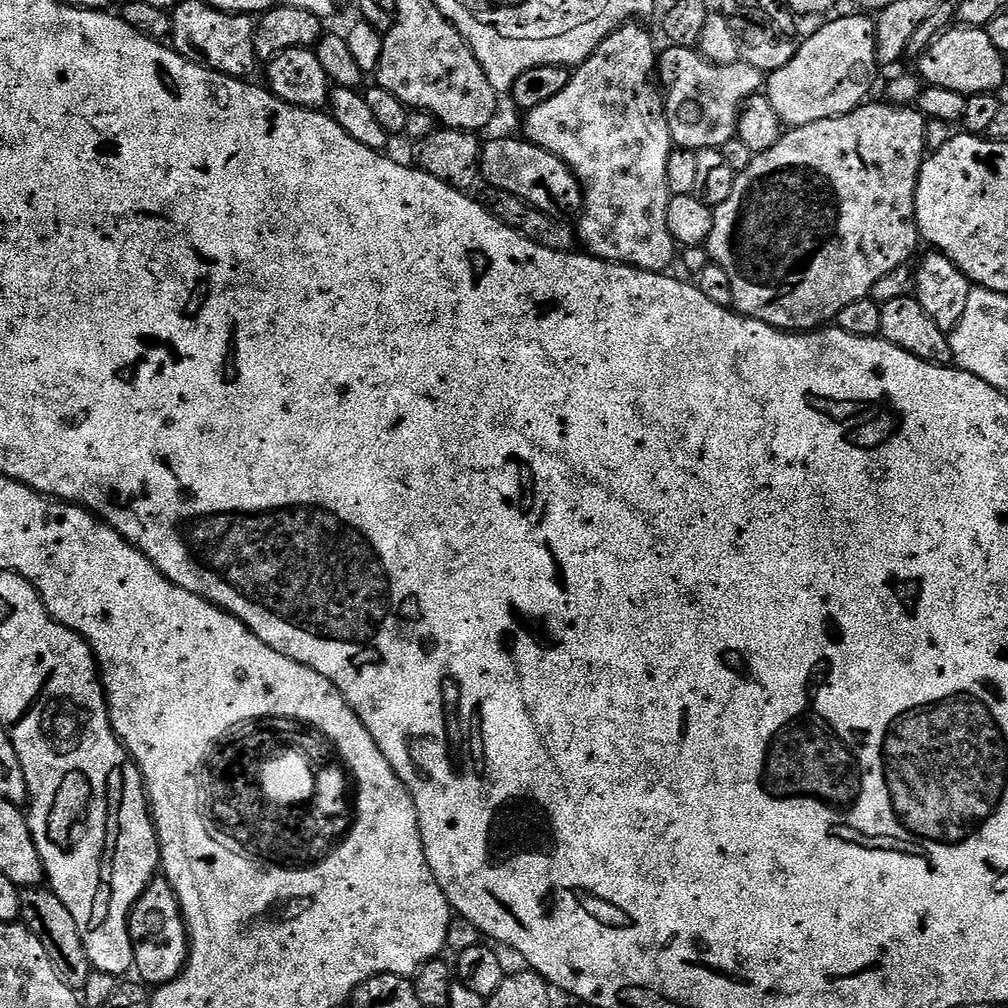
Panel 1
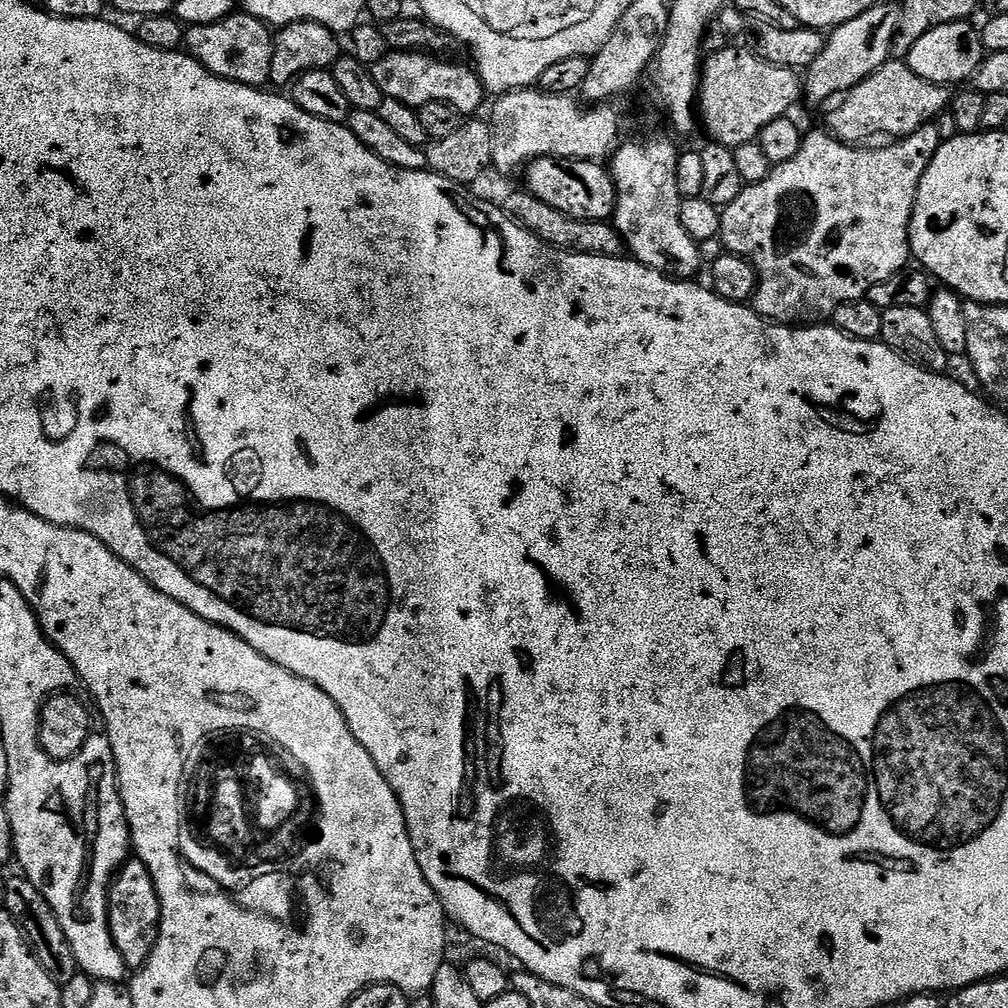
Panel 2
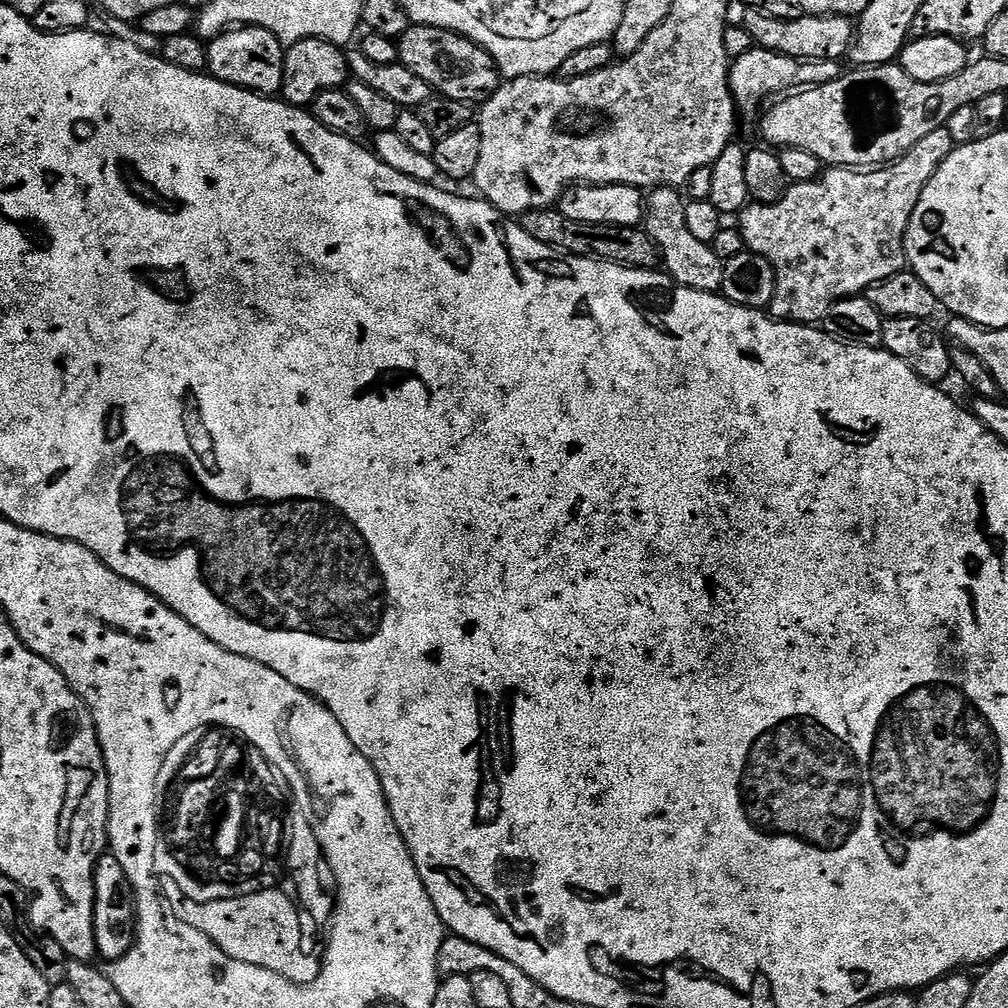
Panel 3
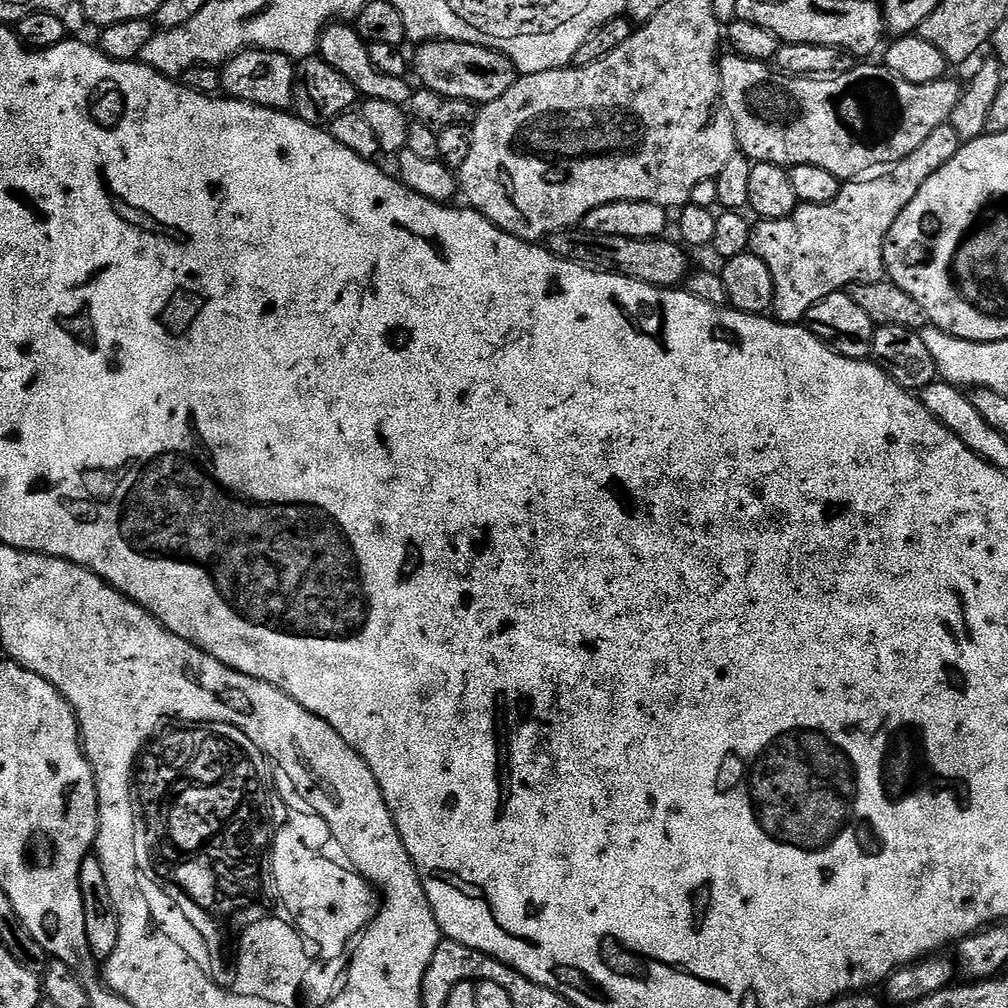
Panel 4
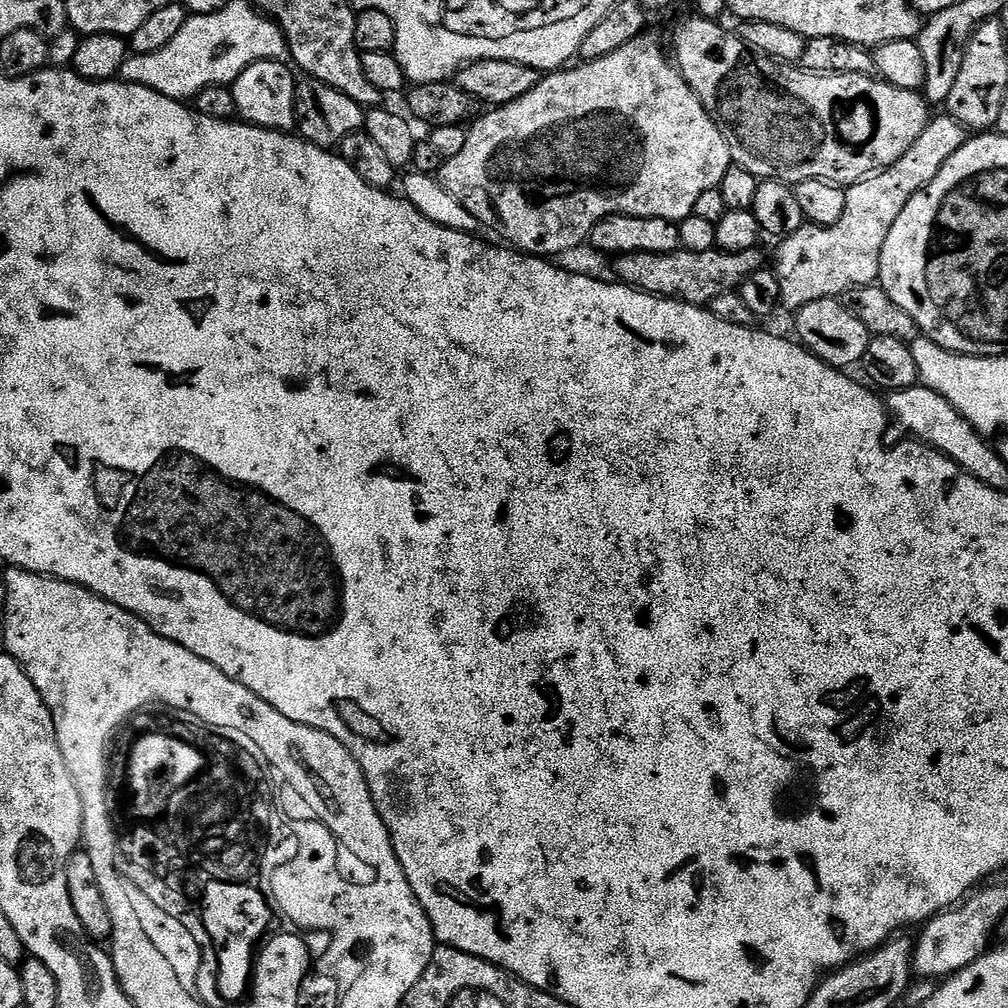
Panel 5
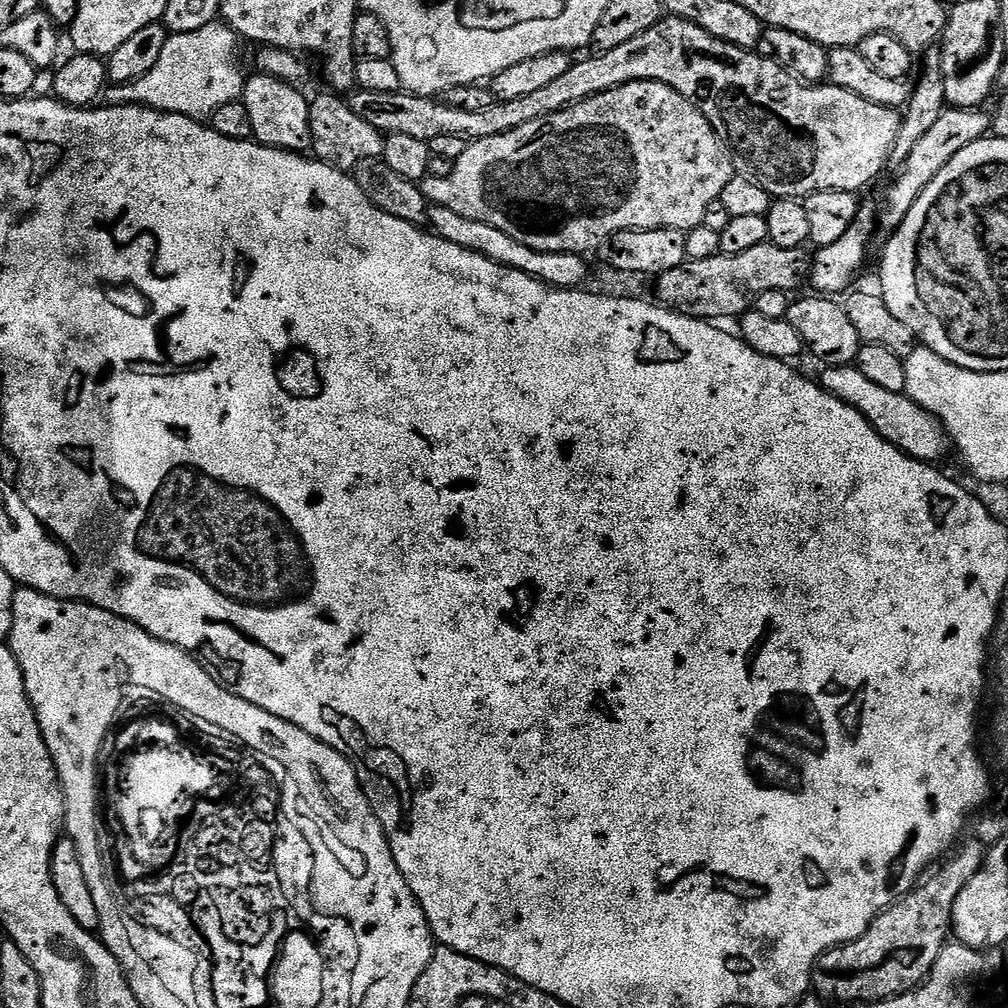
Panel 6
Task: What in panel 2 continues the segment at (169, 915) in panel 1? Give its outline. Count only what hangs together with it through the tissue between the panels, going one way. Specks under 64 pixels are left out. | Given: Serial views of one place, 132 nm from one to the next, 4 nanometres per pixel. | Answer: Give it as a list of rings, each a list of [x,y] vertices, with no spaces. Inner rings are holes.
[[[129,859],[116,873],[108,889],[108,925],[114,946],[118,946],[118,954],[122,954],[125,969],[143,968],[160,933],[160,899],[152,876],[142,861]]]

